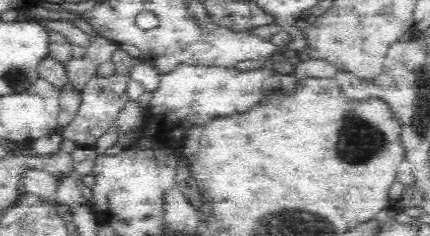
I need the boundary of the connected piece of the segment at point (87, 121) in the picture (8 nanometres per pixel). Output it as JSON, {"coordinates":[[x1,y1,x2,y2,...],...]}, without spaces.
{"coordinates":[[120,48,113,53,111,60,116,71,112,76,93,76,87,82,82,91,83,98,77,116,63,129,62,138,73,140,81,147,95,147,97,139,101,138,109,130,109,126,114,124,119,112,127,104,129,100,127,97,127,86,130,79,125,72,133,64,133,57,130,57]]}

